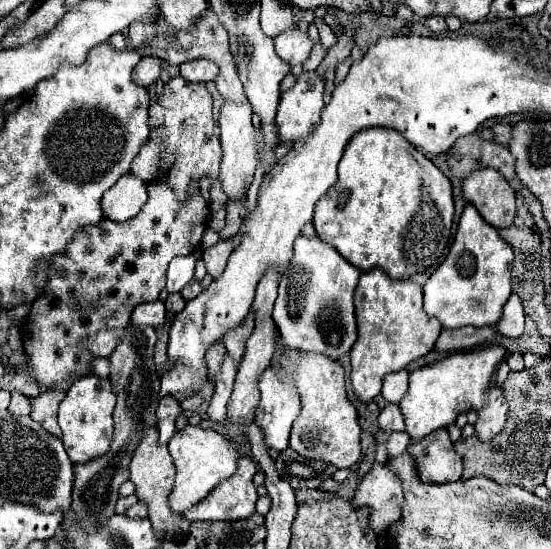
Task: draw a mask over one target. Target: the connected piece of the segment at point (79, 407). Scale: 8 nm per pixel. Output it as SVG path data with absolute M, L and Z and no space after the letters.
M91 374L91 376L79 378L69 388L65 400L59 406L59 426L63 430L61 440L73 464L85 464L109 452L111 438L113 438L113 408L115 408L115 394L107 378L105 380L93 378Z

